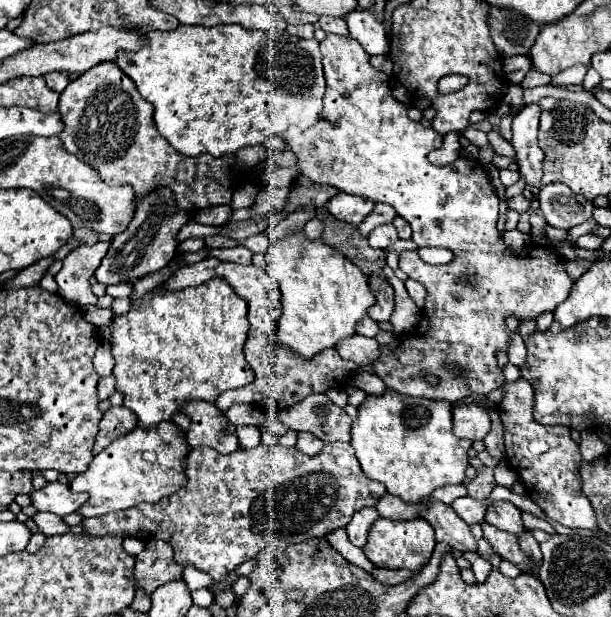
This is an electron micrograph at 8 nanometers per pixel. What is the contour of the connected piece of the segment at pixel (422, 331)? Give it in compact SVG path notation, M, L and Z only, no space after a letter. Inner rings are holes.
M326 34L326 38L320 42L320 52L326 74L326 94L320 122L306 132L292 130L284 134L290 150L298 156L300 172L316 184L336 186L346 194L364 196L372 202L394 206L398 216L412 226L412 240L418 248L444 246L454 252L454 260L444 266L422 262L418 250L400 254L400 270L404 270L408 278L422 282L428 290L428 298L418 328L406 336L398 336L388 346L380 346L382 354L372 364L374 372L390 390L406 396L456 402L470 394L488 394L504 384L504 376L496 366L496 352L508 350L510 346L506 318L514 316L518 322L524 322L556 310L556 306L568 298L574 286L574 280L566 272L566 260L548 246L528 246L526 250L516 252L504 244L502 234L496 228L500 200L488 182L484 168L476 160L464 158L458 158L448 166L430 164L427 155L442 146L443 137L432 128L424 128L420 122L412 122L408 118L406 104L394 100L392 96L388 86L390 78L370 64L368 52L356 40ZM422 370L436 374L440 380L438 386L430 386L422 378Z

